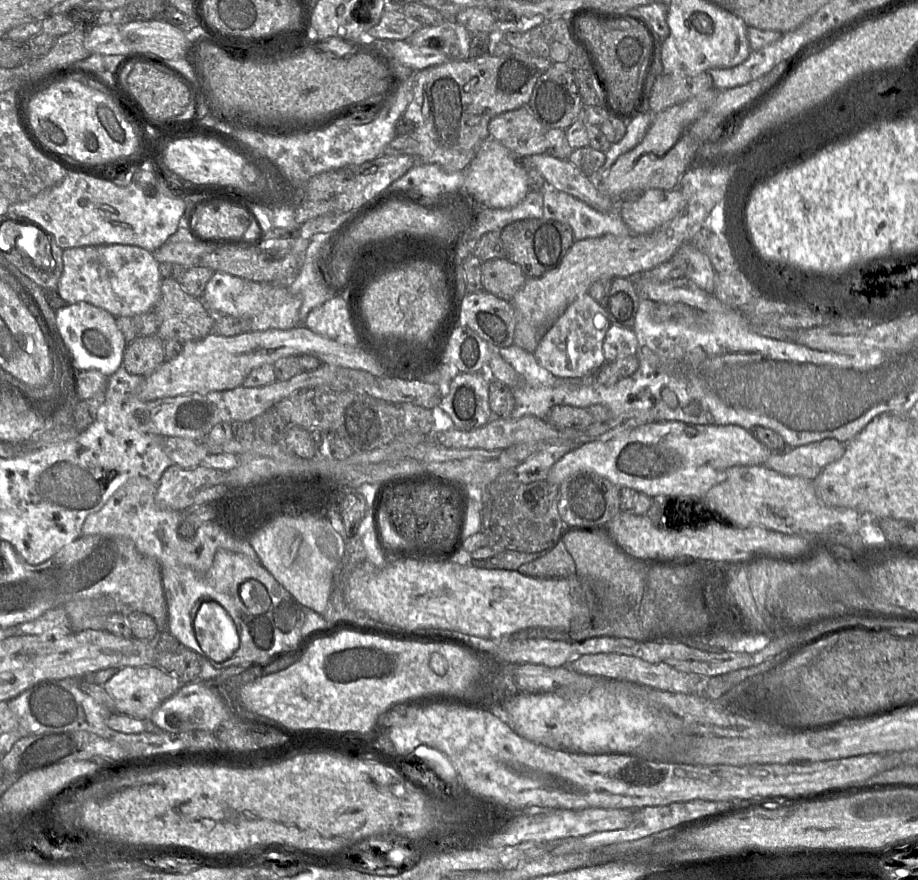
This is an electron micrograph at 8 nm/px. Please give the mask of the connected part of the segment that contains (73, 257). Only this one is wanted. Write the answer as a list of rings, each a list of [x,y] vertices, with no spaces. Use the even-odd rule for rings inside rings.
[[[93,245],[68,248],[62,254],[63,271],[57,292],[67,304],[87,302],[102,308],[115,317],[134,317],[153,310],[161,297],[162,277],[159,263],[153,254],[143,248],[131,245]]]

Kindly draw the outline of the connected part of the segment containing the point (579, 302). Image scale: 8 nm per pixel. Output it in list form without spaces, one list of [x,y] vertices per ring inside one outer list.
[[[585,293],[576,298],[545,333],[534,355],[538,363],[558,379],[584,379],[607,362],[603,341],[610,326],[600,304]]]

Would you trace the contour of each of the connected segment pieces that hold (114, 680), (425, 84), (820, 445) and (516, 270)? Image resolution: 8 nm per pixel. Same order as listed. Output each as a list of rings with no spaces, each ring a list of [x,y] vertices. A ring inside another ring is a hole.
[[[157,665],[123,667],[103,685],[114,700],[115,712],[142,720],[150,720],[154,711],[181,686],[182,684],[175,676]]]
[[[512,48],[510,53],[499,57],[485,54],[475,59],[449,60],[438,66],[431,66],[420,71],[415,71],[412,75],[413,99],[404,112],[404,118],[411,120],[414,123],[414,132],[412,134],[403,135],[409,135],[418,142],[418,161],[421,163],[437,164],[447,172],[465,171],[481,149],[483,143],[490,139],[488,125],[491,119],[501,113],[527,106],[537,80],[551,67],[551,65],[552,62],[548,59]]]
[[[825,439],[785,452],[771,452],[765,465],[786,476],[814,480],[828,464],[843,456],[846,444],[835,439]]]
[[[497,258],[482,263],[483,290],[498,298],[511,301],[525,281],[526,276],[520,266],[507,258]]]

